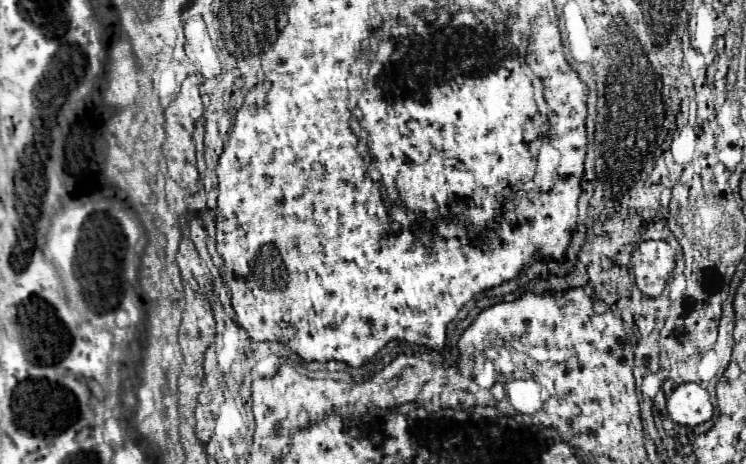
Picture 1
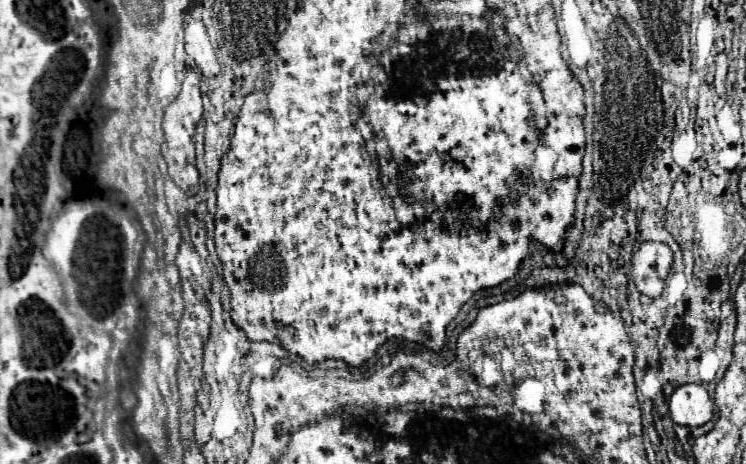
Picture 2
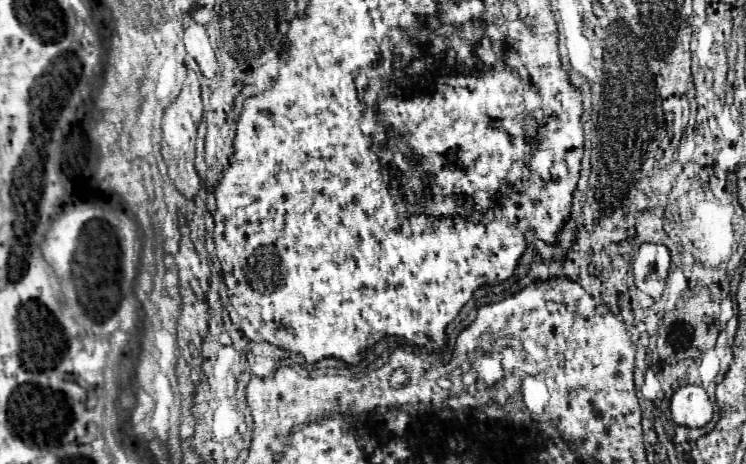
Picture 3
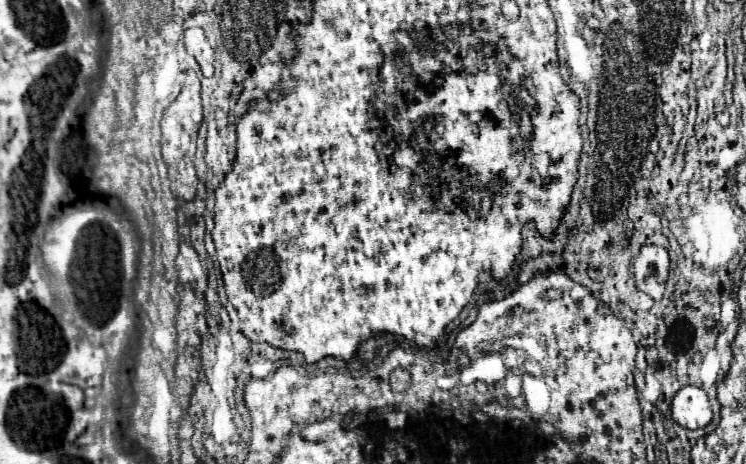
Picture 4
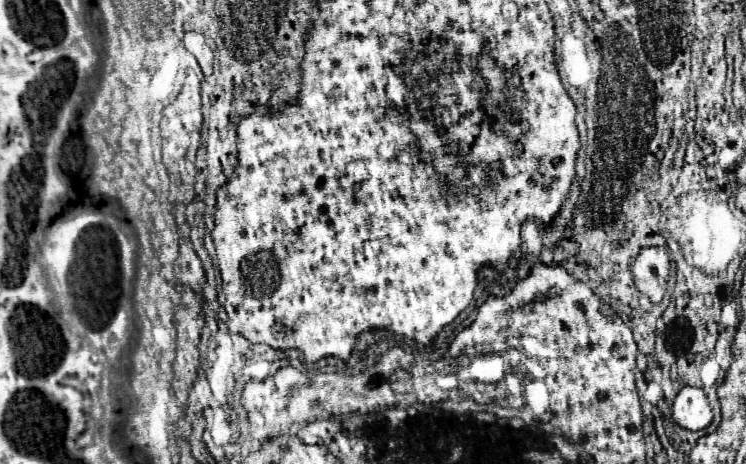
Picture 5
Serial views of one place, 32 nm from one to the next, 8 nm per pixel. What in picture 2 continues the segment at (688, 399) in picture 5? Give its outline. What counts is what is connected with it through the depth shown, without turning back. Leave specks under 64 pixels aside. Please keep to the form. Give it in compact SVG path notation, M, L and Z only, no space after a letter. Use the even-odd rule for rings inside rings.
M684 384L674 390L668 402L670 416L676 424L682 426L702 426L712 420L714 404L708 398L708 392L700 384Z

